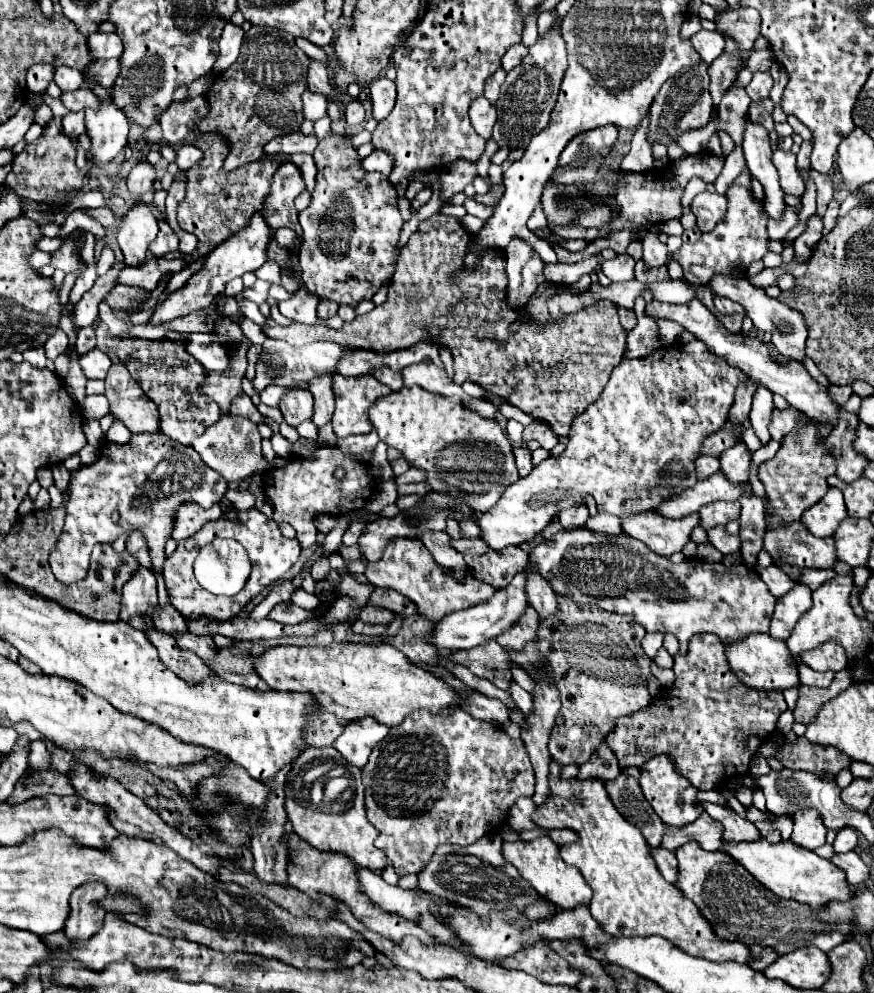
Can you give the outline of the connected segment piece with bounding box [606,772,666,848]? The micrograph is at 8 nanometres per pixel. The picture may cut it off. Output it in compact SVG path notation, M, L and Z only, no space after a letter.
M620 772L614 780L606 782L606 792L610 800L614 802L616 810L634 826L638 826L648 842L650 848L660 846L660 838L664 836L664 822L658 818L658 814L648 806L640 784L636 778Z

